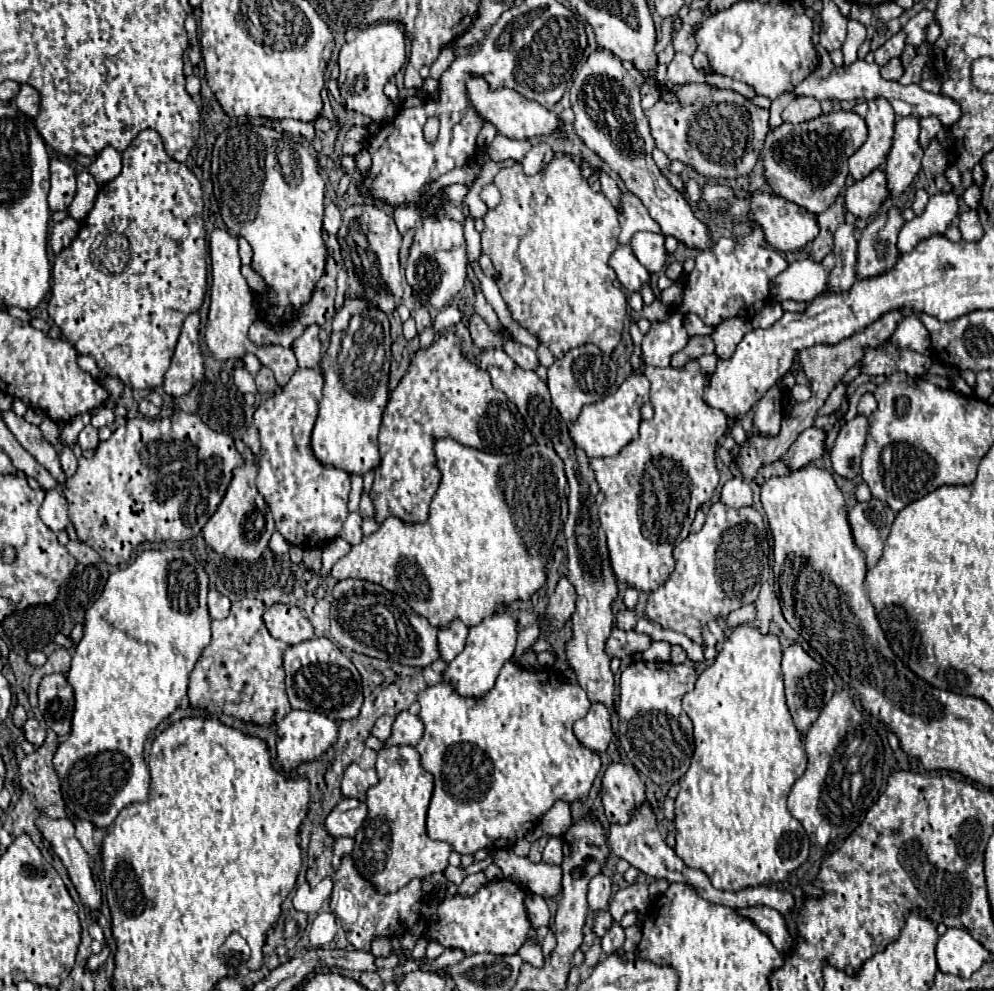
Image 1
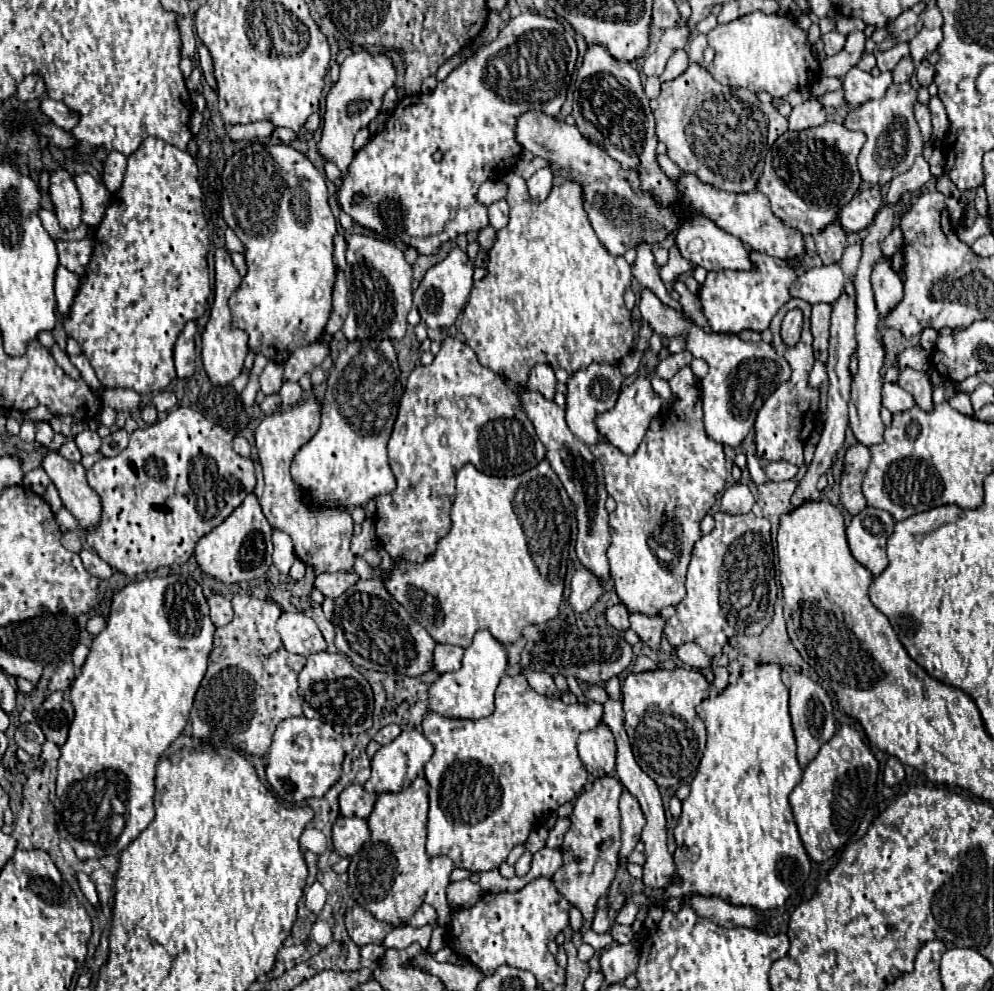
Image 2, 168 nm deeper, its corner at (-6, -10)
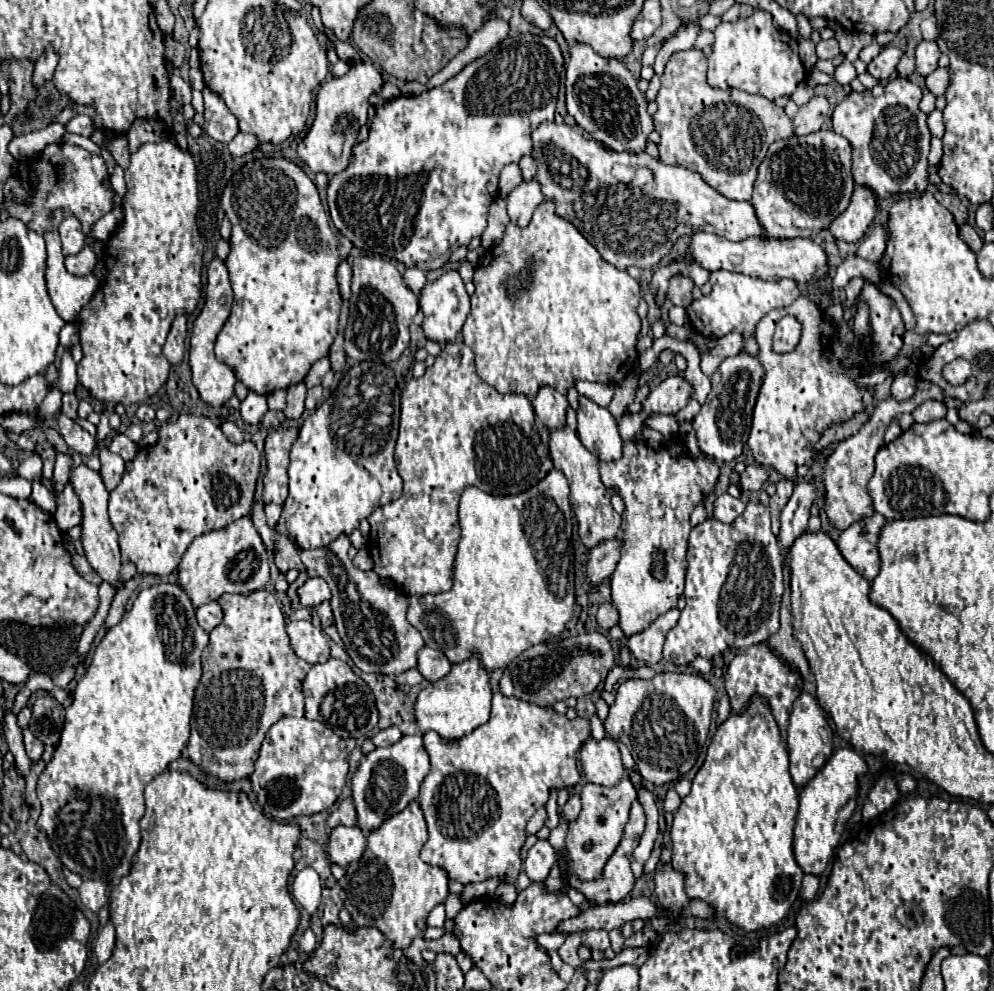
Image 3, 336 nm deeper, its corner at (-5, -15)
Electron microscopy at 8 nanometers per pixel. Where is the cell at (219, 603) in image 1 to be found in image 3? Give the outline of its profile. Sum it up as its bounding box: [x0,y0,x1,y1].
[196,602,222,632]

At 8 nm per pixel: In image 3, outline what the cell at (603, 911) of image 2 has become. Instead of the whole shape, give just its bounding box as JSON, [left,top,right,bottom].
[582,930,610,952]

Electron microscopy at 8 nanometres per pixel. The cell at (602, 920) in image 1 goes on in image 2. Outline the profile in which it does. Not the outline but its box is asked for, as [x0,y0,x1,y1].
[611,923,633,943]

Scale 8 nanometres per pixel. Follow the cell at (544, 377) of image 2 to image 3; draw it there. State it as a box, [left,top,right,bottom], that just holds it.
[532,386,570,430]

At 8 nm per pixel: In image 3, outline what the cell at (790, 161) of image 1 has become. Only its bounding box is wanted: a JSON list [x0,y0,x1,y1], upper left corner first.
[750,130,854,238]

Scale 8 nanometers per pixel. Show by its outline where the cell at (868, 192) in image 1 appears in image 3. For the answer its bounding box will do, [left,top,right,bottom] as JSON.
[830,186,876,242]

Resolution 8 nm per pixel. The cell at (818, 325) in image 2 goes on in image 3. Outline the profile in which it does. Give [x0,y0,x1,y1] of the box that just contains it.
[842,278,866,309]

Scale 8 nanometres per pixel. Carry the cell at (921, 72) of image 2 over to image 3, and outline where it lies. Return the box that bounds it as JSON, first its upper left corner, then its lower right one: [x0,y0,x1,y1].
[926,68,950,96]

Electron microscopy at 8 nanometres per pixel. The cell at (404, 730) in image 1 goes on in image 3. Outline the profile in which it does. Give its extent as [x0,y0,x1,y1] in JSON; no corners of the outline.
[352,736,430,832]

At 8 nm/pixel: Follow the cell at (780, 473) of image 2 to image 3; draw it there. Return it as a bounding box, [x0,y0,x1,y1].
[738,464,768,492]

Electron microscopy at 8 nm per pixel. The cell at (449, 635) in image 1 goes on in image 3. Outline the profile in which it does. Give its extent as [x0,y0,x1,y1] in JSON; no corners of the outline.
[416,648,452,682]

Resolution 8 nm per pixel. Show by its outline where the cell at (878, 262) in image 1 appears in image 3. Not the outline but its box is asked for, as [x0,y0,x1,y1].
[748,282,906,480]

